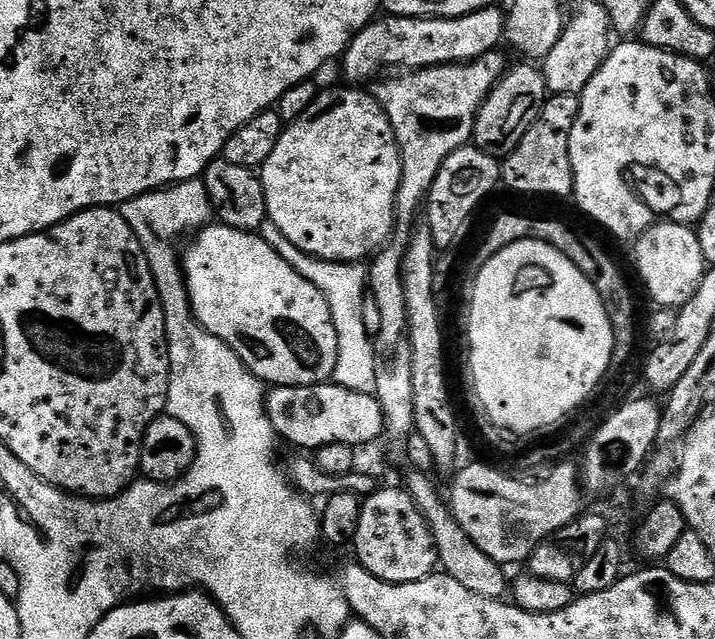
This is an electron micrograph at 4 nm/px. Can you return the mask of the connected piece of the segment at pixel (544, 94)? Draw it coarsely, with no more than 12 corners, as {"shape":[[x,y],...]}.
{"shape":[[535,63],[511,65],[482,102],[475,147],[506,158],[550,95]]}

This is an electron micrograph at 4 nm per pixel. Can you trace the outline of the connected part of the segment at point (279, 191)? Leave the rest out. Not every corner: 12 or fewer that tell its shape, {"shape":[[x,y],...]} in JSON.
{"shape":[[321,91],[258,175],[298,250],[364,262],[402,158],[375,95]]}

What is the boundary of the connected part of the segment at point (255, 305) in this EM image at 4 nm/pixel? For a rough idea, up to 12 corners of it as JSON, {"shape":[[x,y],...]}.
{"shape":[[256,232],[182,252],[192,315],[265,385],[333,379],[324,295]]}

